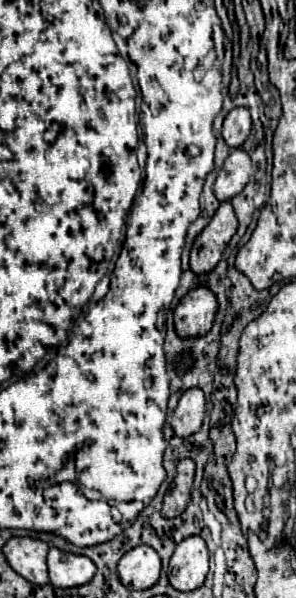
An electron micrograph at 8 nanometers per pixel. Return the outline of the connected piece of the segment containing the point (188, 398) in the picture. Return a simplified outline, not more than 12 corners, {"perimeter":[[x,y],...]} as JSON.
{"perimeter":[[190,389],[178,401],[172,429],[190,437],[202,427],[204,393]]}

